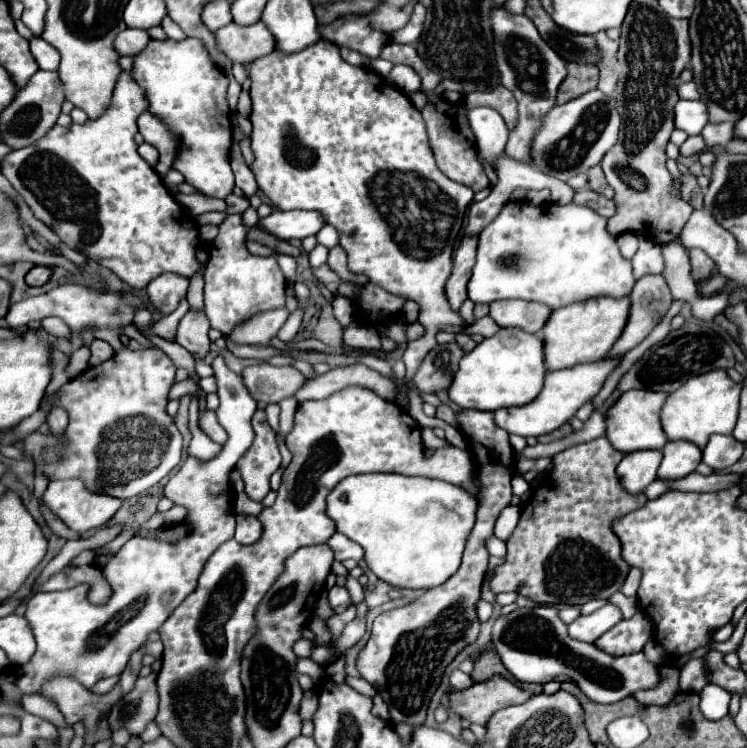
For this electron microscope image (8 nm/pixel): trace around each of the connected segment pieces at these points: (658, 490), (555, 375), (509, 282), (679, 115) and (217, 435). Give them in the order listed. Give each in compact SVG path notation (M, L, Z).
M655 479L653 483L649 483L649 487L643 491L645 495L647 495L647 499L655 499L655 497L659 497L659 495L663 495L665 491L667 491L669 487L667 487L667 483L663 483L663 481L659 481L659 479Z
M615 357L615 359L601 359L595 363L581 363L575 367L551 371L545 377L543 391L531 403L523 407L497 409L495 423L499 423L499 427L503 427L505 431L521 435L521 437L539 437L539 435L551 433L559 429L563 423L567 423L577 413L579 407L583 407L601 391L605 379L619 367L619 363L621 363L621 357Z
M525 201L507 203L499 217L483 229L477 245L477 263L469 279L469 299L473 303L493 303L499 299L525 299L547 303L551 309L593 297L623 297L635 285L631 261L623 259L617 241L607 231L607 219L583 205L531 205Z
M679 101L675 105L675 127L687 131L689 135L699 135L709 123L707 105L699 101Z
M205 411L205 415L201 415L201 419L199 419L199 427L201 427L215 443L225 445L225 441L227 441L227 431L219 425L215 411Z

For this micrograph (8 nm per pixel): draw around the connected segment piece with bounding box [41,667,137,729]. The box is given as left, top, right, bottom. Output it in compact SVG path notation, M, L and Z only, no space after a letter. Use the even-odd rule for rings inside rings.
M125 667L125 671L119 675L119 683L113 687L113 691L109 691L105 695L95 695L89 689L85 689L73 677L51 677L51 679L47 679L47 683L43 683L41 695L53 700L57 704L59 711L63 713L63 717L65 717L65 721L69 725L75 725L77 721L83 721L85 729L93 729L97 721L101 721L101 719L107 717L107 711L119 701L119 697L123 697L127 691L131 691L131 687L135 687L135 679L137 677L133 675L131 667Z

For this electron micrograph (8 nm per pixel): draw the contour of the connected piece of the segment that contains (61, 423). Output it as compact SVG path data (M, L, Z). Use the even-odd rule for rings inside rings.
M61 407L53 409L53 411L49 413L47 423L49 423L49 427L51 427L51 433L53 433L53 435L61 435L61 433L65 431L65 427L67 427L67 411L65 411L65 409L61 409Z

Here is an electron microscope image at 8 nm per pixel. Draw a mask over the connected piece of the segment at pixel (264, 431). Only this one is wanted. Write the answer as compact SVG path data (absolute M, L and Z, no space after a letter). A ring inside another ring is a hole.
M257 409L253 415L255 441L247 455L239 459L237 469L245 481L245 493L253 501L261 501L271 489L269 479L281 465L281 453L275 441L275 431L269 427L265 411Z

